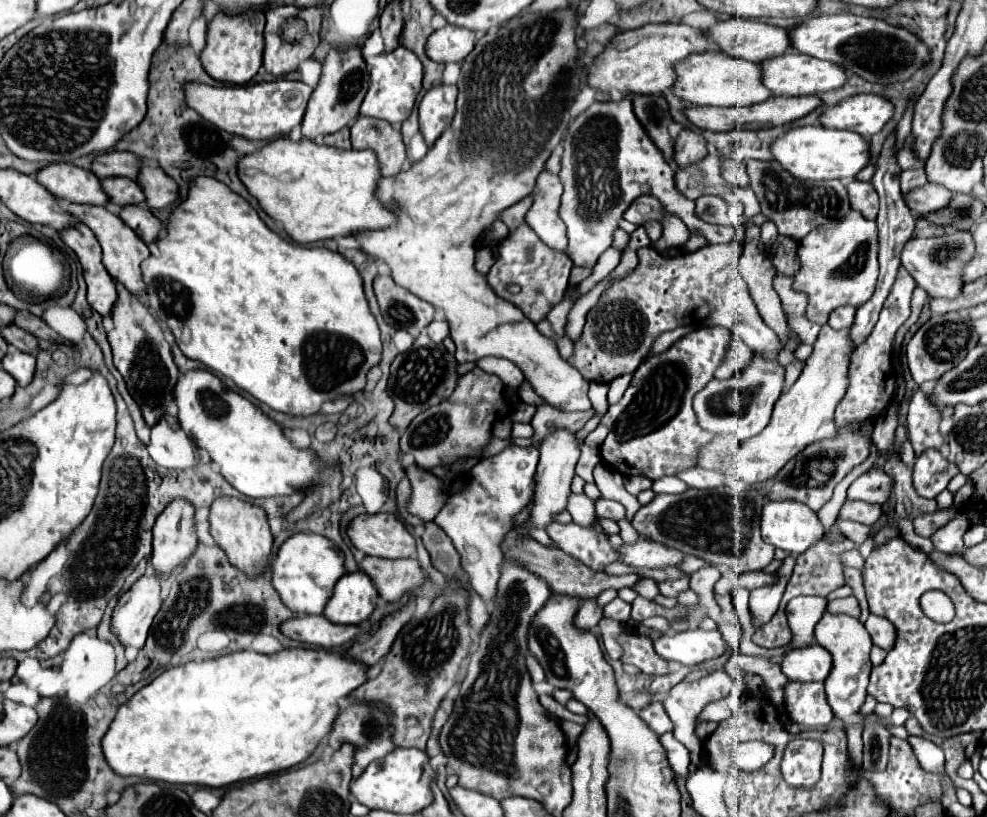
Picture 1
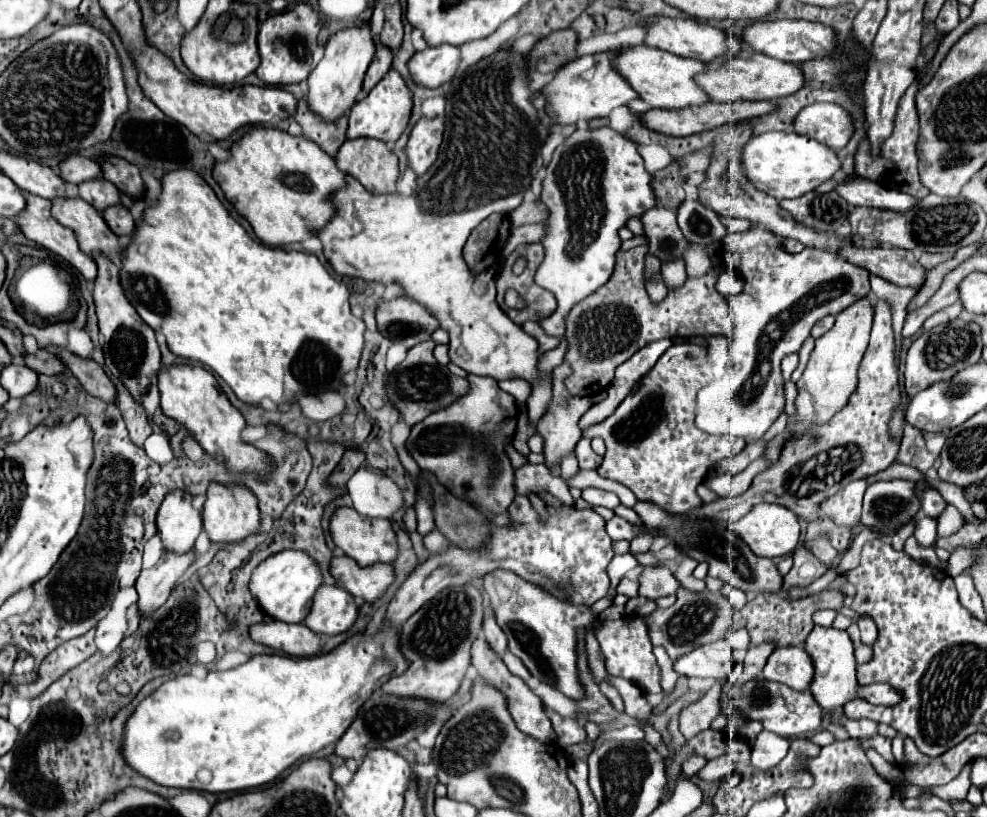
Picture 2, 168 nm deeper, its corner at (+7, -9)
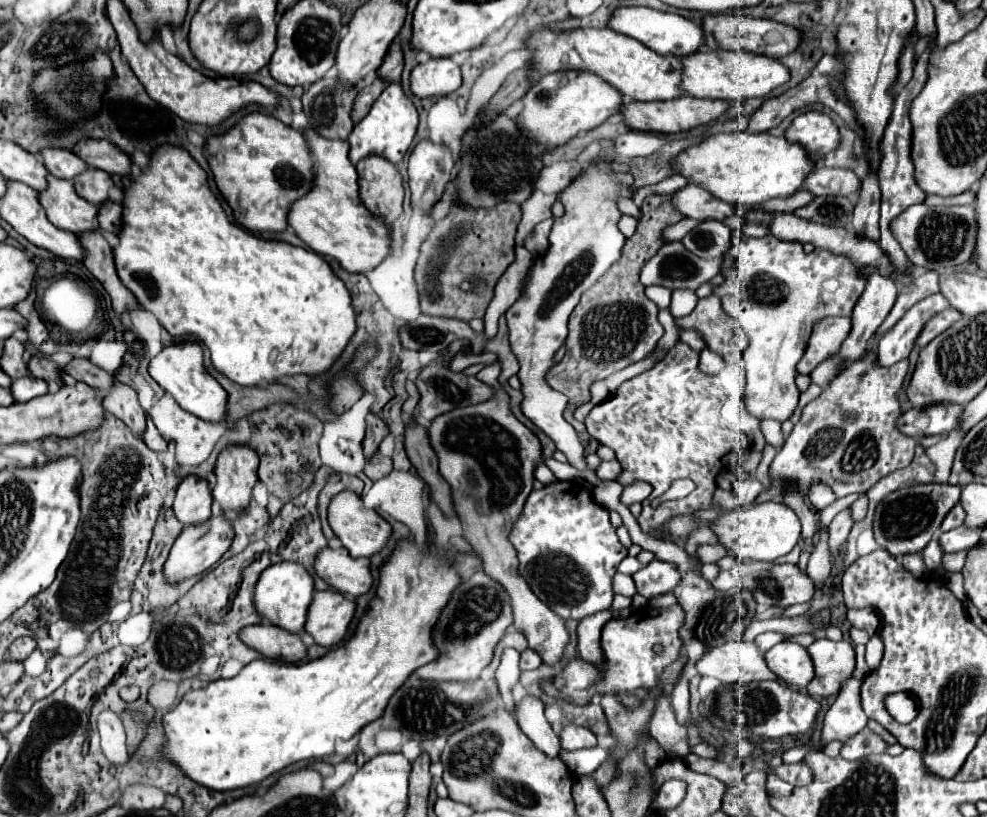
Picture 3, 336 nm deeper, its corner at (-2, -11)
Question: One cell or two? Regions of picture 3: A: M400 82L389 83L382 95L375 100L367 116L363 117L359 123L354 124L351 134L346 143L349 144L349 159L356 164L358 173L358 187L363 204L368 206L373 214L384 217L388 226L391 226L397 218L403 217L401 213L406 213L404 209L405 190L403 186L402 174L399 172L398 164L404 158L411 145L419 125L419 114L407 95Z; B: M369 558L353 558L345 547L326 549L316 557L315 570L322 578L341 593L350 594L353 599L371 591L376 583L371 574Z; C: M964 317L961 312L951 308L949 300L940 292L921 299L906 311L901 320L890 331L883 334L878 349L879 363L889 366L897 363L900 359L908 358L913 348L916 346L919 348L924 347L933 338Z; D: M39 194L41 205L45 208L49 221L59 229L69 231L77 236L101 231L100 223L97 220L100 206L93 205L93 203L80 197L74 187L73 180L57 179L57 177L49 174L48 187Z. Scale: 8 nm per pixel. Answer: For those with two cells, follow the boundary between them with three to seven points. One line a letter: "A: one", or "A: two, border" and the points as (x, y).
A: two, border (356, 164), (367, 154), (377, 153), (397, 166)
B: one
C: two, border (950, 308), (937, 312), (922, 327), (915, 341), (916, 345)
D: one

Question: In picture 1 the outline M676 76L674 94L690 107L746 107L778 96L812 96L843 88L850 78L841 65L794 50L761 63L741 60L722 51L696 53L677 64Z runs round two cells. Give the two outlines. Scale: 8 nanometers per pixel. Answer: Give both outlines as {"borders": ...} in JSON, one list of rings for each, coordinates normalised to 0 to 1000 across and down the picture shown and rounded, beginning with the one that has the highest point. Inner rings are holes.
{"borders":[[[[804,61],[782,73],[775,73],[770,80],[773,82],[773,102],[776,103],[778,111],[782,113],[783,119],[828,116],[832,113],[854,108],[861,95],[852,80],[840,76],[840,73],[830,73]]],[[[712,64],[698,69],[685,81],[686,99],[681,106],[692,127],[699,131],[756,131],[784,120],[773,102],[770,77],[751,73],[729,64]]]]}

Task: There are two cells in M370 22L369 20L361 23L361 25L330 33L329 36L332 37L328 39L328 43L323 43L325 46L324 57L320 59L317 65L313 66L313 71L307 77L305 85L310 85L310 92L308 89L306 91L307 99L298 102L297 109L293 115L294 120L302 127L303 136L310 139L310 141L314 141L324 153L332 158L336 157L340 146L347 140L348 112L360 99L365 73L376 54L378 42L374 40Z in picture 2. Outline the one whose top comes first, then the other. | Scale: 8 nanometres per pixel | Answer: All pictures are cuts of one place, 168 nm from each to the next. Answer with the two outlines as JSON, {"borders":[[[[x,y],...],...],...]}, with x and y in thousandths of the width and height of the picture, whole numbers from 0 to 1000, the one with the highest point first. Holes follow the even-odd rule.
{"borders":[[[[375,24],[363,32],[356,32],[342,39],[334,40],[332,53],[328,51],[328,70],[317,81],[309,104],[314,104],[310,111],[313,133],[325,147],[338,148],[353,140],[357,130],[365,121],[368,98],[378,70],[382,54],[377,43]]],[[[305,122],[302,125],[297,144],[306,155],[307,166],[318,173],[336,193],[340,192],[344,179],[352,171],[353,140],[345,142],[343,147],[325,147],[321,140],[315,137],[311,122]]]]}

